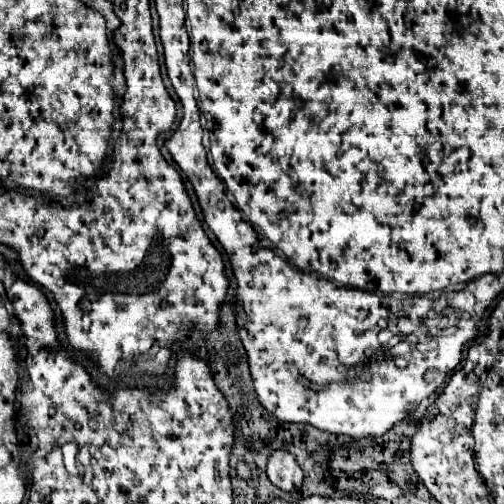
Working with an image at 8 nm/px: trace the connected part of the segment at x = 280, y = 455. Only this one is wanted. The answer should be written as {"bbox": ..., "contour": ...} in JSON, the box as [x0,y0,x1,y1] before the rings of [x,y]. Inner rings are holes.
{"bbox":[267,450,303,490],"contour":[[[275,450],[267,460],[267,476],[281,490],[299,490],[303,482],[303,472],[293,454]]]}

